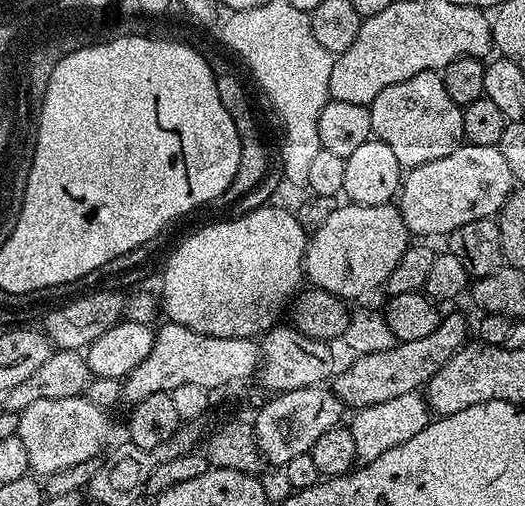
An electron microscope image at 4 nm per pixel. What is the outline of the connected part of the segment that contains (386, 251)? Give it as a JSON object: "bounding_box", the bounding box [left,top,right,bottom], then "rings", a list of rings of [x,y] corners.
{"bounding_box":[303,202,409,298],"rings":[[[350,202],[340,203],[337,210],[333,210],[333,214],[329,214],[329,218],[325,218],[325,222],[321,222],[318,230],[310,233],[307,250],[303,253],[303,270],[306,279],[312,285],[321,290],[329,290],[333,294],[342,296],[344,298],[352,298],[351,296],[363,296],[366,292],[371,292],[375,287],[386,285],[389,274],[393,272],[393,266],[397,266],[397,262],[401,260],[401,254],[405,254],[405,250],[409,247],[409,233],[405,222],[401,218],[398,207],[394,203],[378,204],[377,206],[365,206],[364,204],[353,204]]]}

